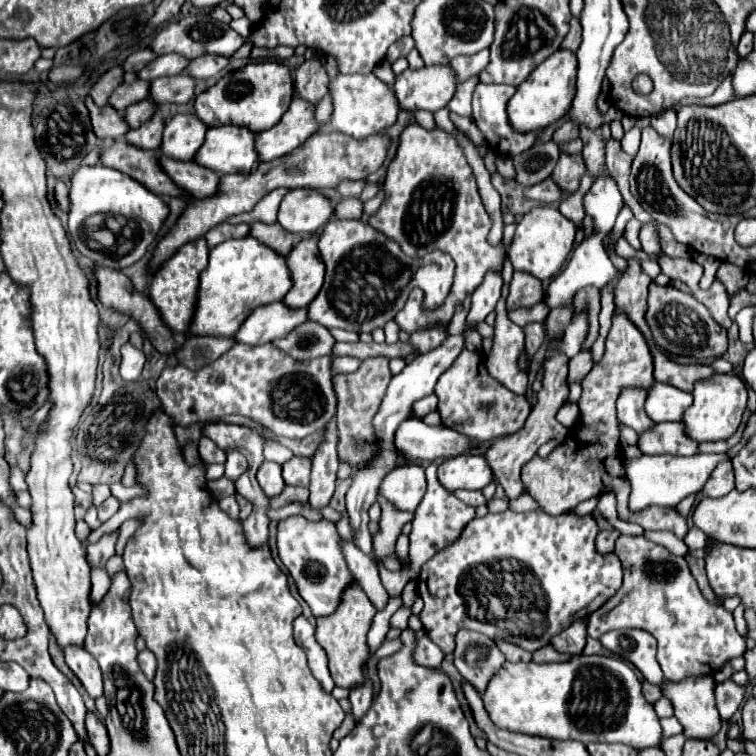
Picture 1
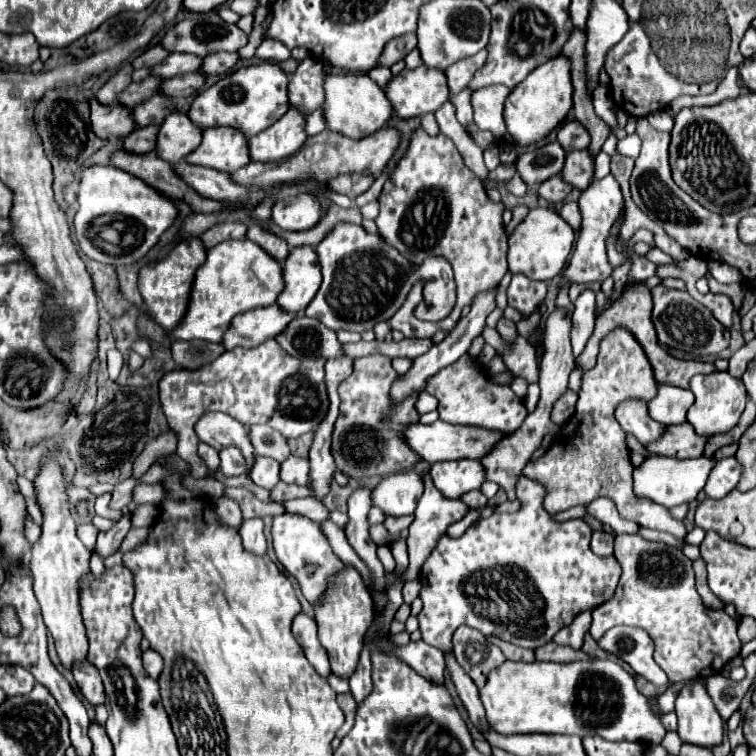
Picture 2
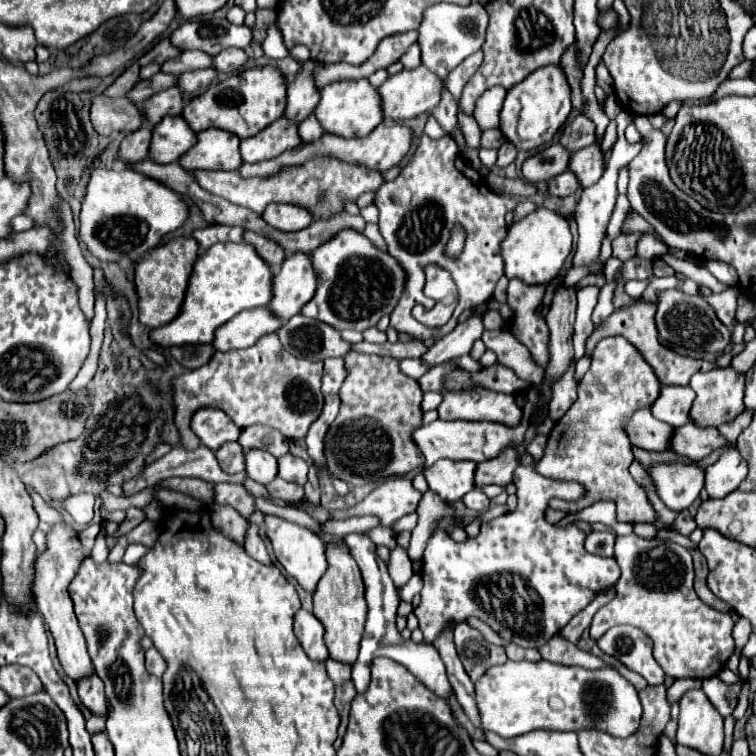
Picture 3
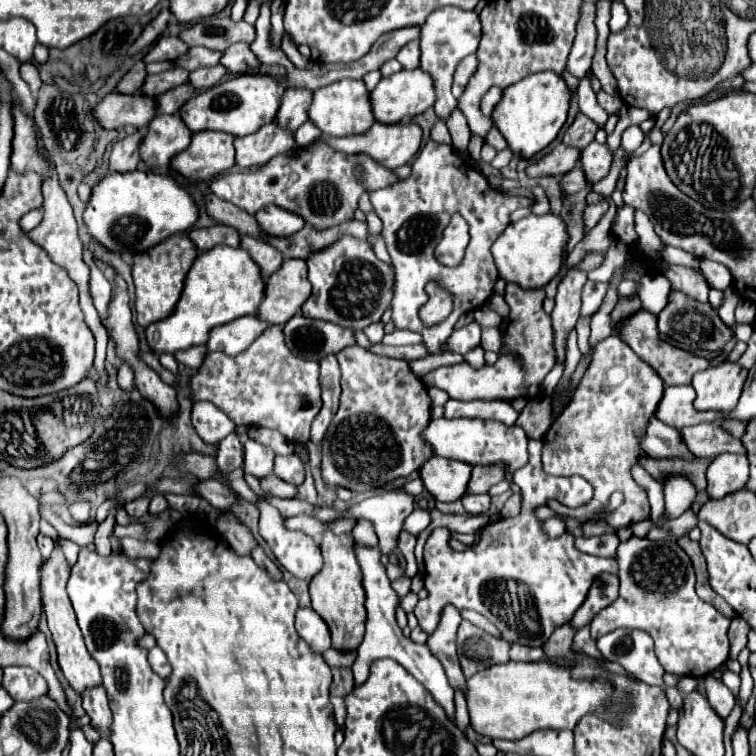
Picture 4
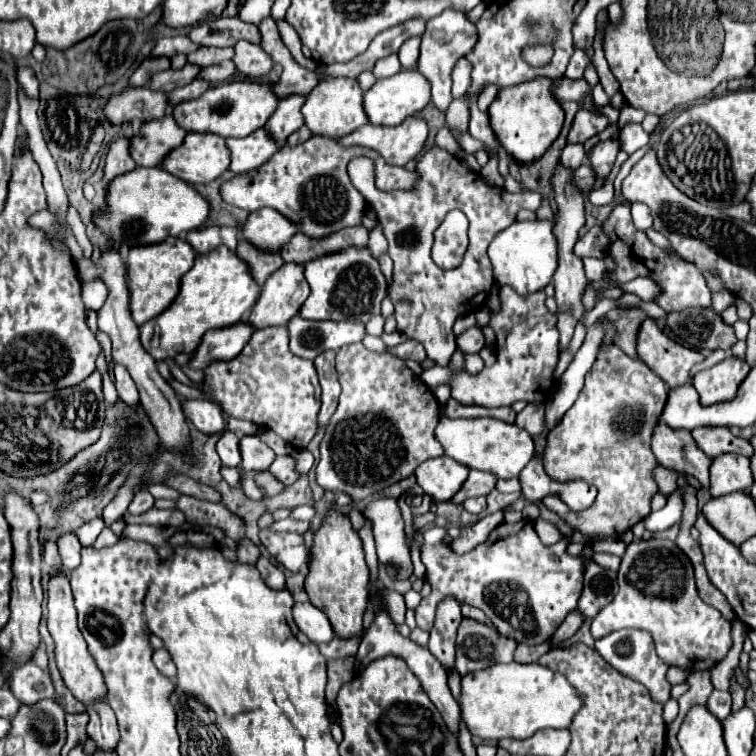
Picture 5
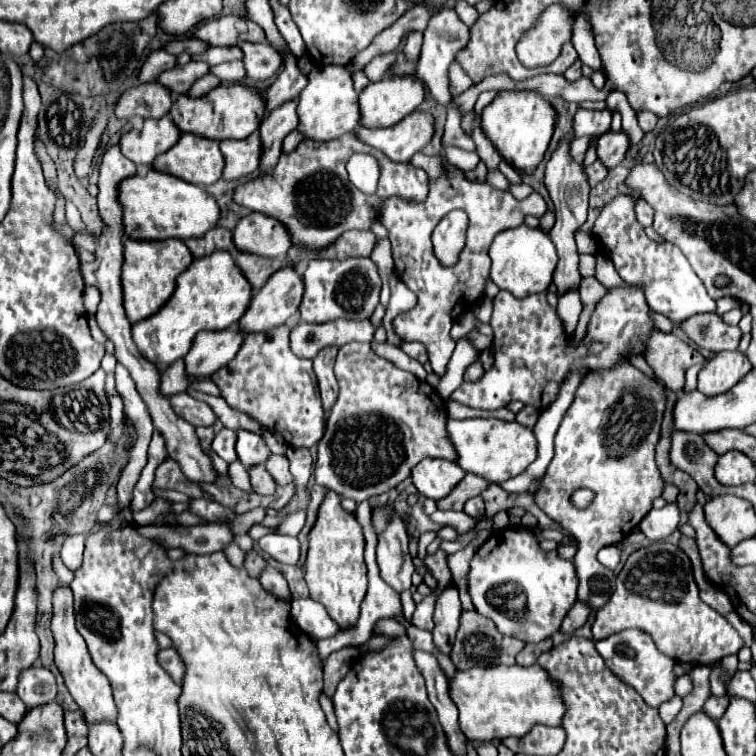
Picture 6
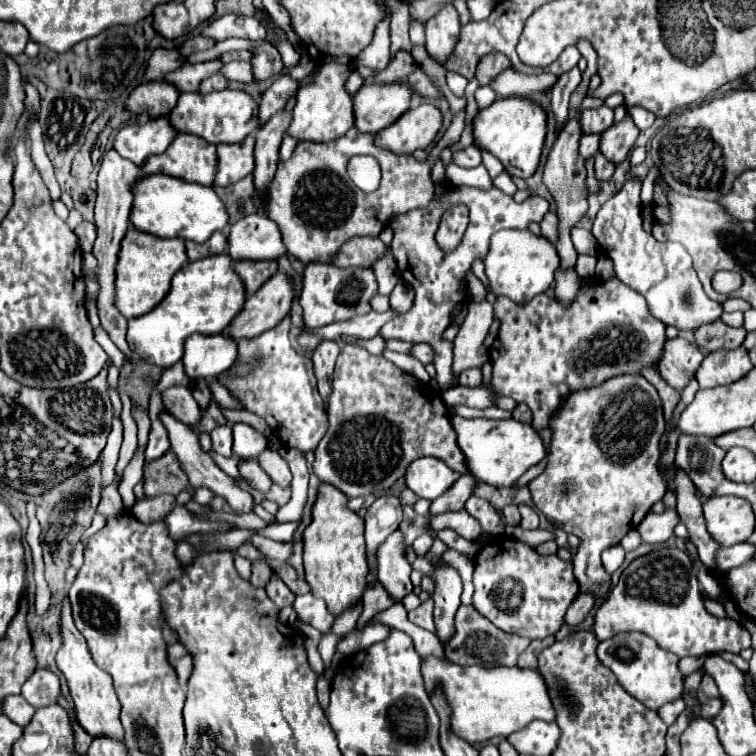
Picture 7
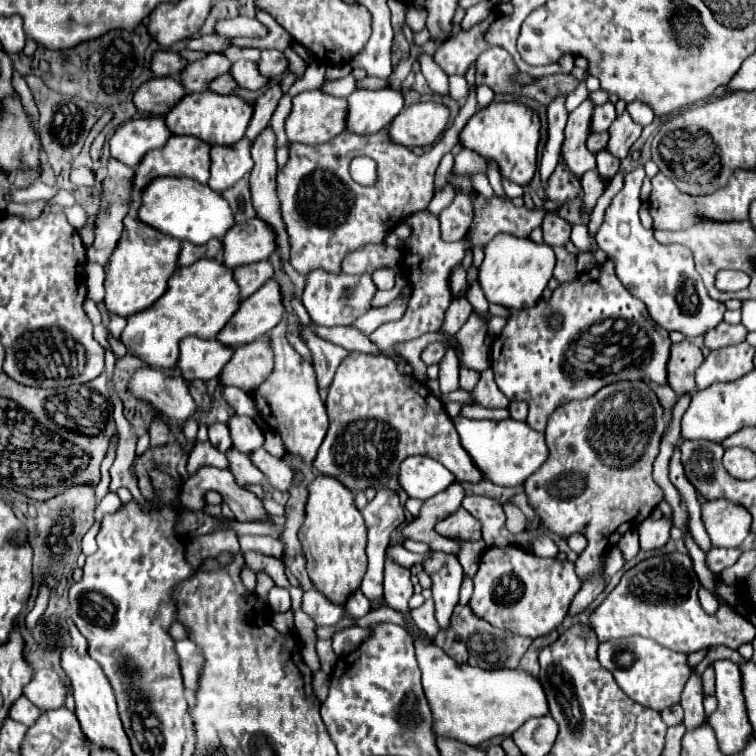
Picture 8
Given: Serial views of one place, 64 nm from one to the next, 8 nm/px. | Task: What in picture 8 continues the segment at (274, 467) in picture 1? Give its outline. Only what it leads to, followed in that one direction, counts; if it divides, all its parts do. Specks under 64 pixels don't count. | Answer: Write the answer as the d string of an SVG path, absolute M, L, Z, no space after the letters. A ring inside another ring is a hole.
M232 416L228 420L228 428L232 434L232 442L234 448L244 452L244 454L252 454L252 450L262 448L264 444L264 434L262 430L256 426L256 422L248 416Z

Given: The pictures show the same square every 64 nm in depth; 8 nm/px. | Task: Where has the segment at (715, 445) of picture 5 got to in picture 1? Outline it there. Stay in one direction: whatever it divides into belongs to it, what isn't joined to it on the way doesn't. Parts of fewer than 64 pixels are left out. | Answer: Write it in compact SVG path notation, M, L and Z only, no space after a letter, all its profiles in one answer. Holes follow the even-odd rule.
M660 422L652 430L638 434L638 450L644 454L674 454L674 456L694 456L698 442L684 434L680 422Z

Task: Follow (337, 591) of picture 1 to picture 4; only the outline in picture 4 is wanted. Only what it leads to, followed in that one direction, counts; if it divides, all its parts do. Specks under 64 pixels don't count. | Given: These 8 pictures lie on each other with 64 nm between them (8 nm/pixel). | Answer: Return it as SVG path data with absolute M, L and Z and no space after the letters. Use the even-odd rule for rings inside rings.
M260 498L258 508L260 508L260 534L262 534L262 538L268 542L270 550L272 550L274 556L276 556L276 560L278 560L292 576L310 582L310 578L312 578L314 574L318 574L318 572L322 570L322 566L324 566L324 558L322 558L320 546L318 546L310 536L306 536L304 532L288 530L288 528L284 526L284 518L280 516L280 512L278 512L274 506L270 506L264 498Z

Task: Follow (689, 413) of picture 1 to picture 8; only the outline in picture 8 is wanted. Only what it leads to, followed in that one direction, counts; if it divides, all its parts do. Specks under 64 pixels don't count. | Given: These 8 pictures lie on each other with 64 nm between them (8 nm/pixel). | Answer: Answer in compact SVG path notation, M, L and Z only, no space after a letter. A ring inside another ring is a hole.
M746 342L710 352L696 370L696 386L706 388L716 382L734 382L754 370L752 358L754 348Z

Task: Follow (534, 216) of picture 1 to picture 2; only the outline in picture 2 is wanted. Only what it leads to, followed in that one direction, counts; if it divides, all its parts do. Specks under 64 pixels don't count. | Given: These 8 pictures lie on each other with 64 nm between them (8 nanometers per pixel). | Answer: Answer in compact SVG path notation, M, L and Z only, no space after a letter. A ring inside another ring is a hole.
M532 208L508 238L508 266L512 274L524 274L532 280L552 280L566 266L574 244L572 226L552 208Z

